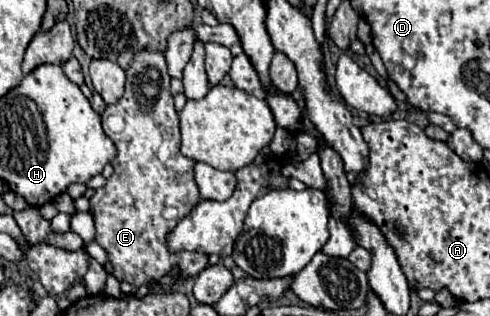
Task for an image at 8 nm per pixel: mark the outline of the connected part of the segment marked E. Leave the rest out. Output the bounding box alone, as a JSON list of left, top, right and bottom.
[90,51,208,289]

